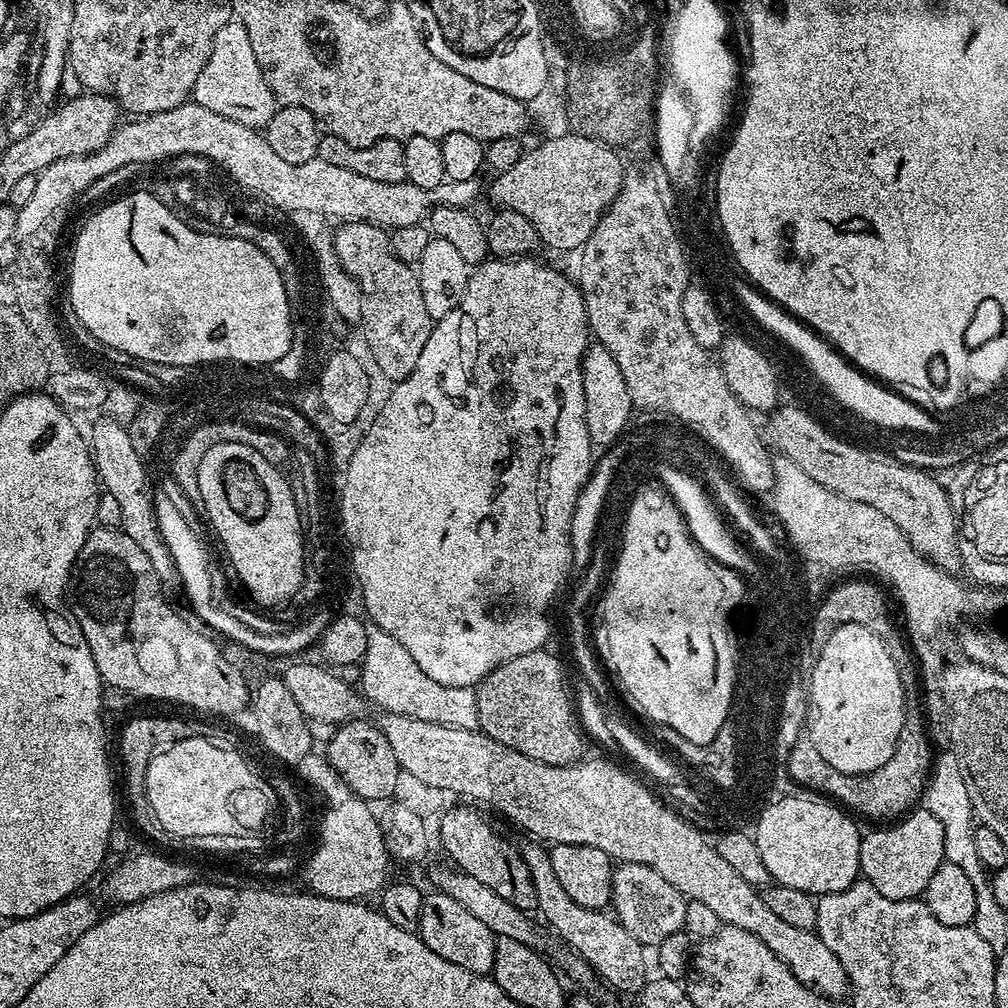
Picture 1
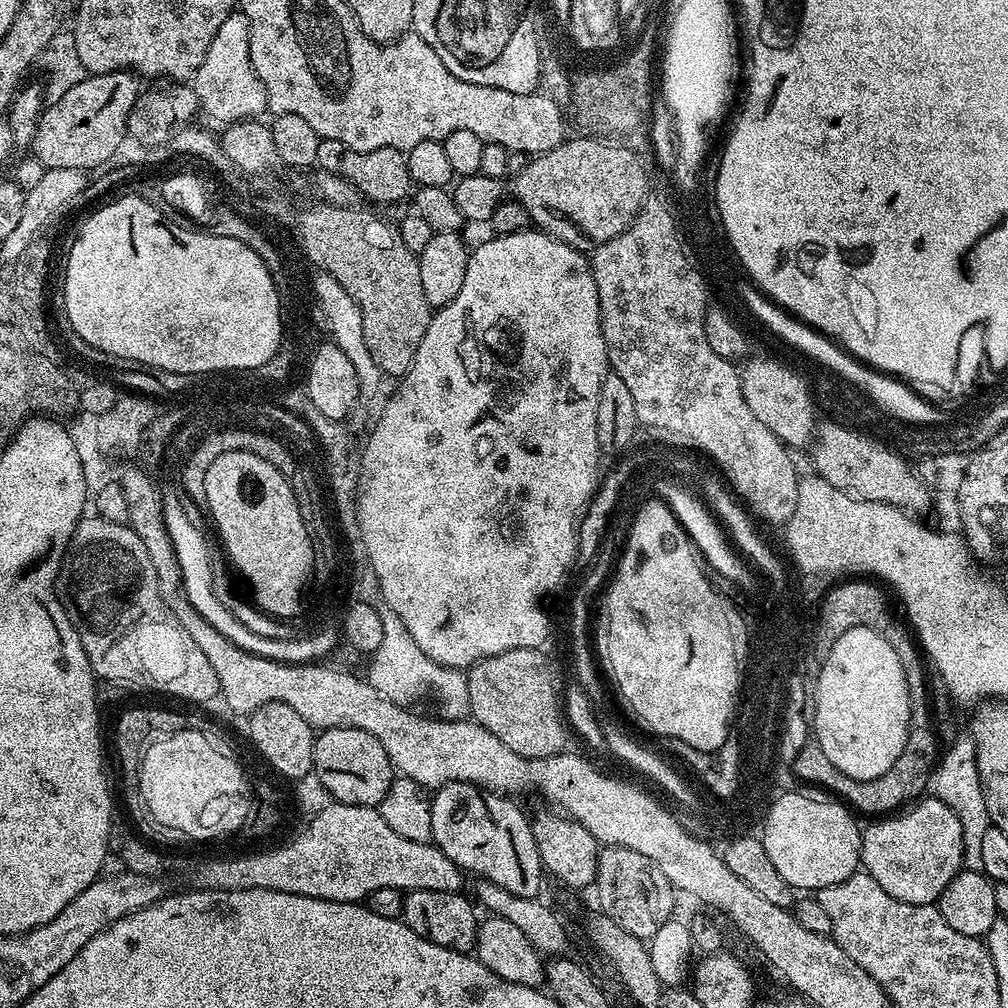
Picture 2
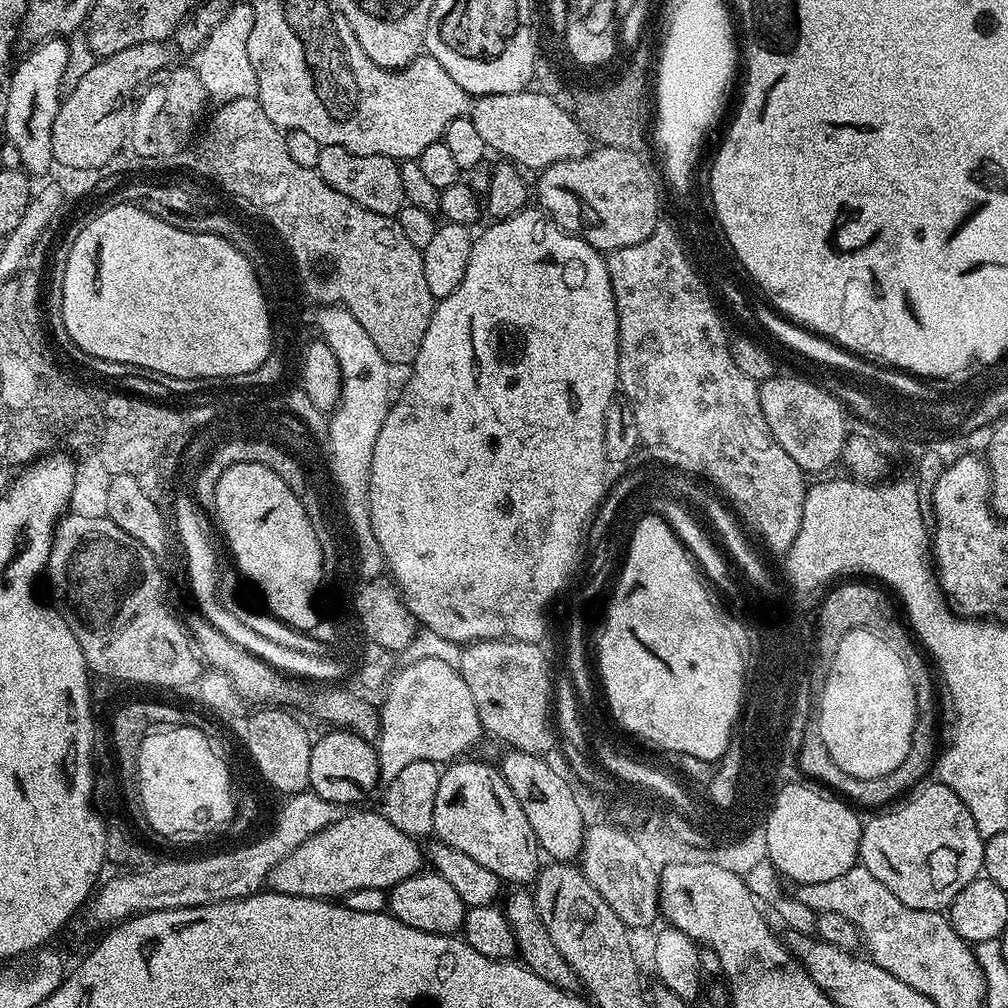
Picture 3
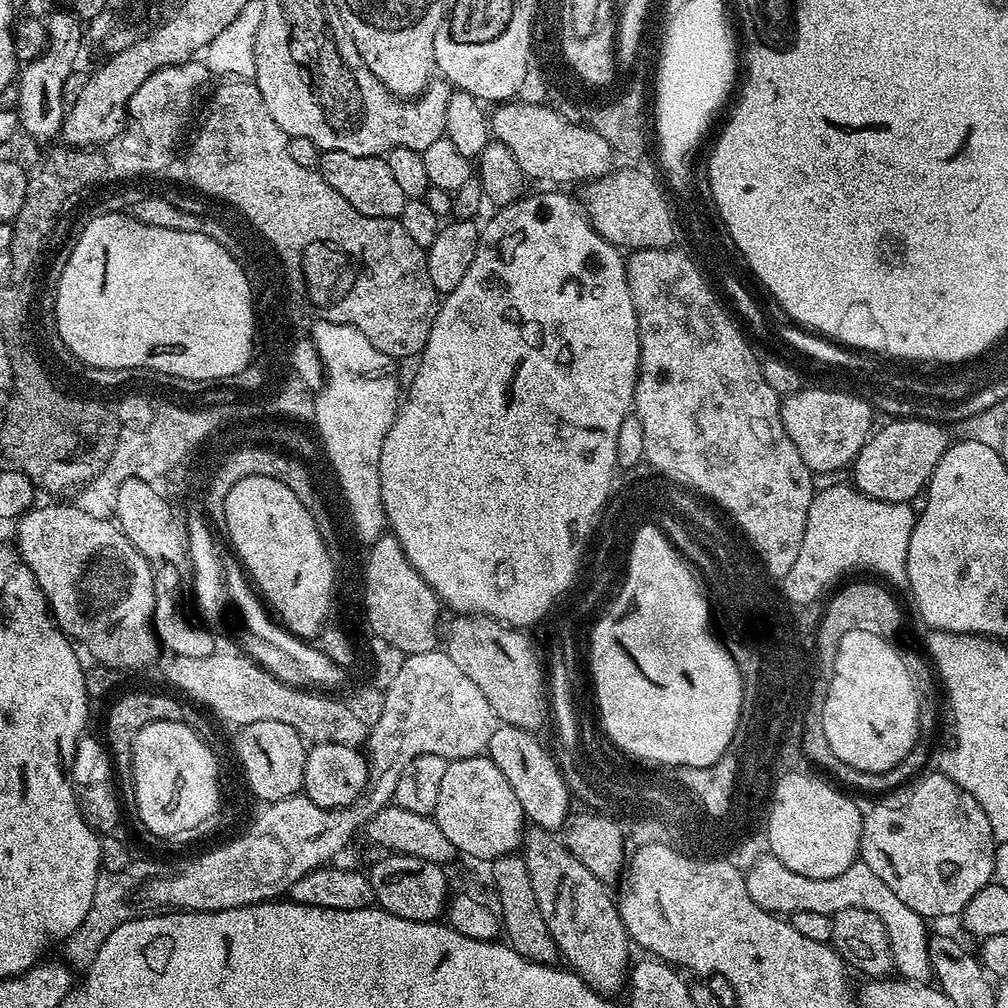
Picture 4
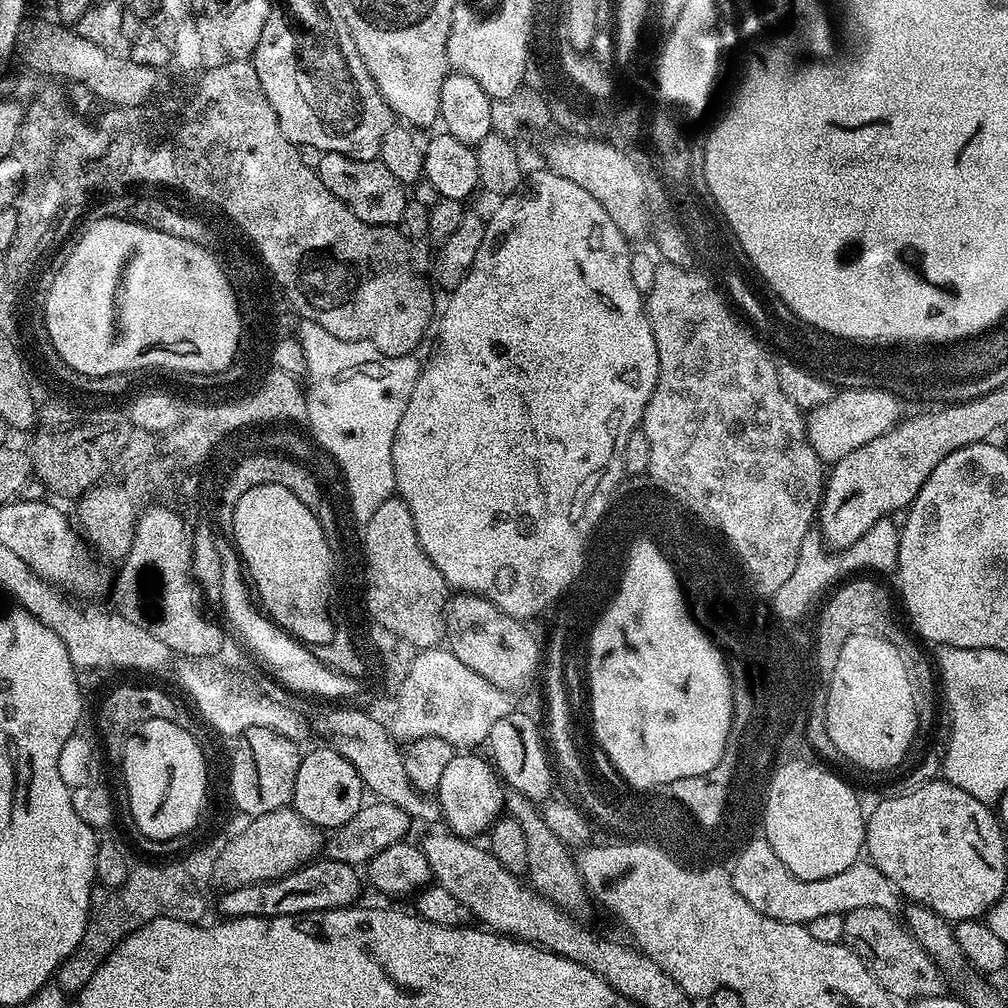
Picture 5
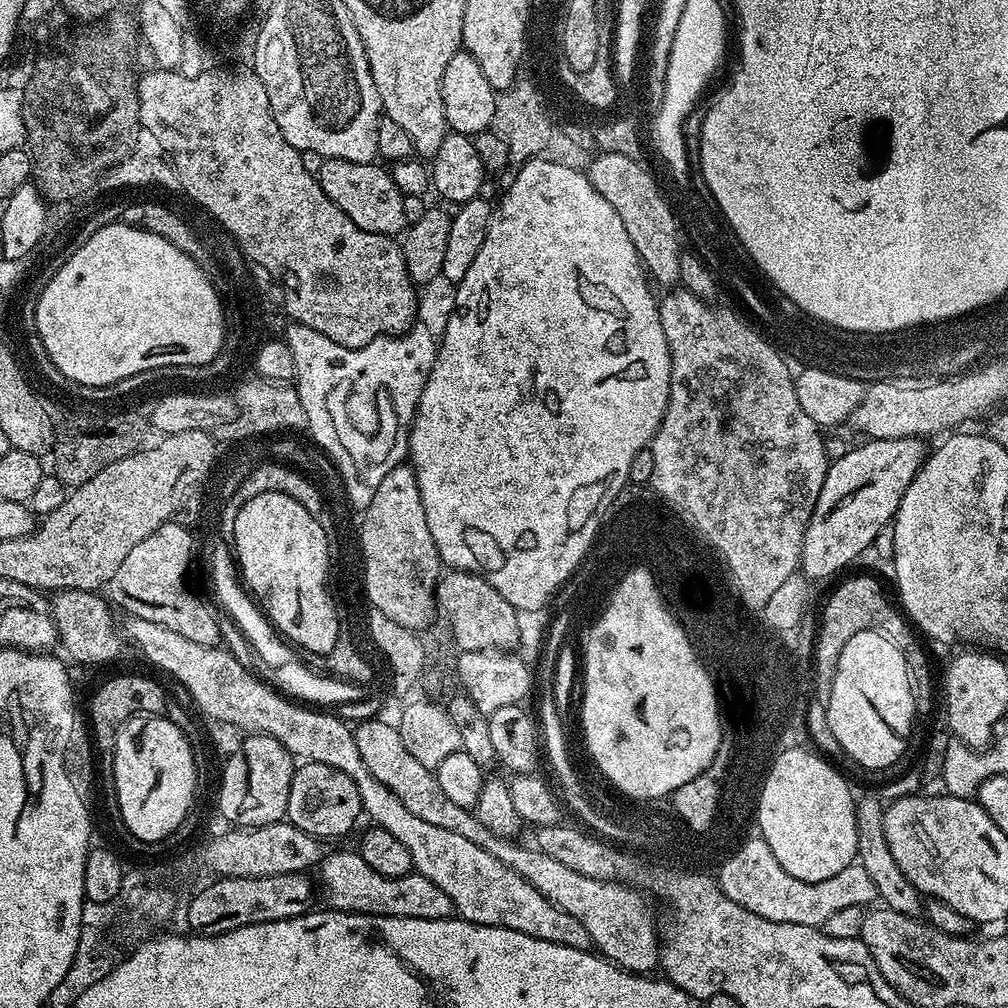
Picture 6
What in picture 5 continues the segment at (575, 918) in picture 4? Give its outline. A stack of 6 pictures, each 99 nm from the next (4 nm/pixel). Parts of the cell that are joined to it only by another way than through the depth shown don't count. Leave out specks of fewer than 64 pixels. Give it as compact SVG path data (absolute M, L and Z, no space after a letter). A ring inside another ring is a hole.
M510 786L503 787L503 800L504 812L515 818L525 835L528 866L526 874L531 887L564 911L578 912L588 902L588 895L569 847L546 825L543 813L537 808L535 801L526 798L521 791Z

